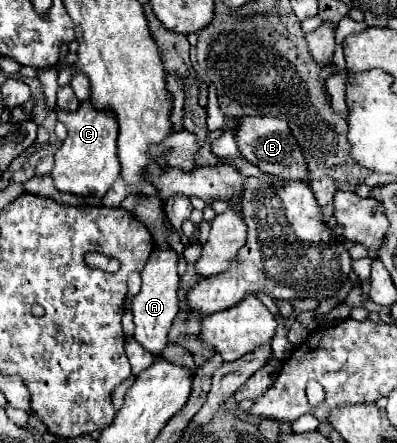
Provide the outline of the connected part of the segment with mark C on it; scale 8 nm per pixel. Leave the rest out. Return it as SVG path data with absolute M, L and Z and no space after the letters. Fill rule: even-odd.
M88 100L80 104L78 112L64 112L60 108L56 108L54 112L58 122L62 122L68 128L68 138L56 152L54 168L50 172L54 178L54 186L60 192L102 198L120 178L120 162L116 154L116 134L118 134L116 120L108 112L92 108Z

